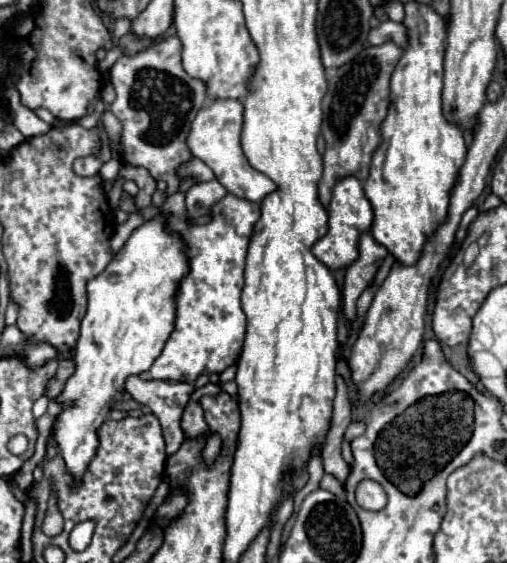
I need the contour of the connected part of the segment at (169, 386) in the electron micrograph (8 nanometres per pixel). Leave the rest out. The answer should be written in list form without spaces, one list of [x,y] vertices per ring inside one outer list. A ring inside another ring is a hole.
[[[133,375],[125,383],[125,391],[137,403],[145,405],[159,419],[167,457],[179,451],[181,443],[185,441],[179,421],[195,387],[183,381],[177,381],[177,383],[175,381],[143,381],[137,375]]]

